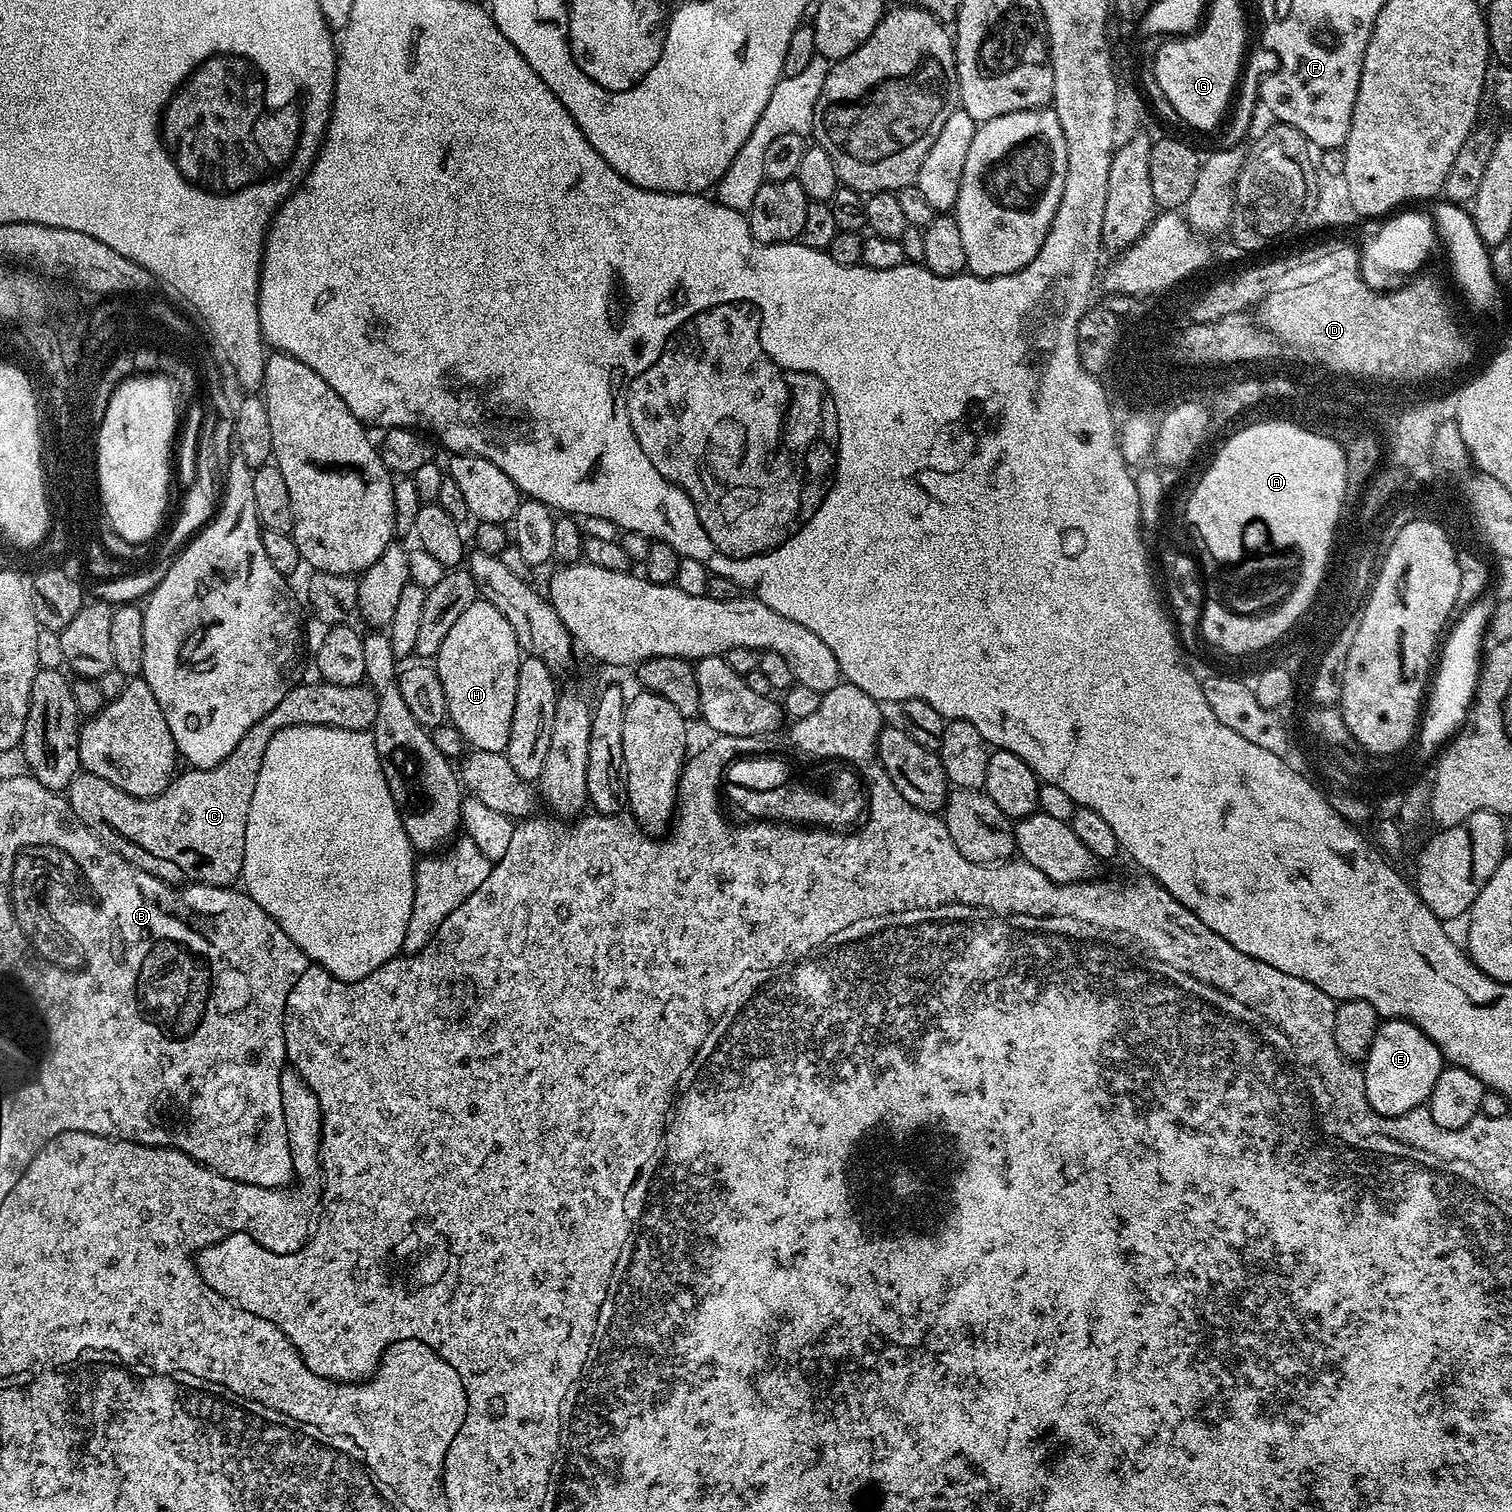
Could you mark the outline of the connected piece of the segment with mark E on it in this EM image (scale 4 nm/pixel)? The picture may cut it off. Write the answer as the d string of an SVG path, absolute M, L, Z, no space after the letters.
M1388 1018L1377 1027L1362 1067L1366 1098L1370 1102L1370 1106L1383 1116L1401 1116L1427 1105L1428 1095L1434 1090L1434 1082L1438 1082L1438 1074L1446 1067L1446 1061L1441 1056L1438 1046L1434 1046L1432 1039L1418 1025L1413 1024L1411 1020Z

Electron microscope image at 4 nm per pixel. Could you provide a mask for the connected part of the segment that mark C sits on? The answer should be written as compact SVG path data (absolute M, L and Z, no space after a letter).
M315 682L316 684L300 684L289 687L288 693L282 698L282 702L278 702L278 706L274 706L274 710L270 710L268 716L263 716L254 726L250 726L250 730L238 742L236 749L224 759L220 764L216 764L212 768L192 768L188 772L181 771L179 774L173 775L168 781L163 792L159 792L156 796L141 798L131 796L124 789L114 786L110 782L106 782L106 778L98 778L93 772L85 772L83 770L77 772L75 778L68 783L66 789L66 801L74 810L74 814L82 823L87 826L98 839L109 848L111 852L116 852L125 860L130 862L136 868L142 869L146 874L150 874L152 879L157 882L165 880L168 886L183 886L189 884L205 884L208 887L218 887L227 889L229 886L235 885L241 879L244 871L244 847L246 846L246 822L248 821L248 811L250 810L250 798L254 798L254 786L258 782L258 770L260 769L260 759L262 754L266 752L266 746L270 742L270 738L280 728L288 728L291 724L321 724L322 726L330 726L331 728L342 728L344 730L358 730L366 732L371 729L372 723L375 721L375 714L378 712L378 696L375 689L369 687L367 683L363 684L329 684L327 682Z

